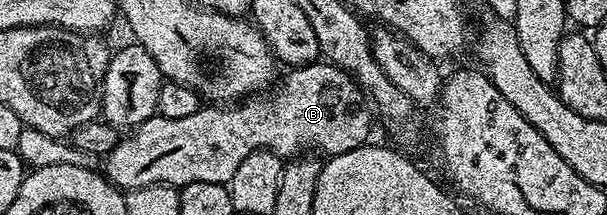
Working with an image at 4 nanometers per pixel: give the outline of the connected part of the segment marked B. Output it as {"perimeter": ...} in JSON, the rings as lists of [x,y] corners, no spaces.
{"perimeter":[[[317,61],[287,73],[280,84],[277,82],[263,93],[253,93],[231,105],[204,105],[191,117],[150,116],[135,127],[129,139],[121,138],[106,156],[103,174],[112,186],[121,189],[153,187],[159,183],[179,189],[194,181],[227,185],[238,165],[255,151],[296,157],[303,147],[317,147],[331,157],[350,153],[350,149],[369,142],[374,111],[364,90],[347,71],[333,63]]]}

